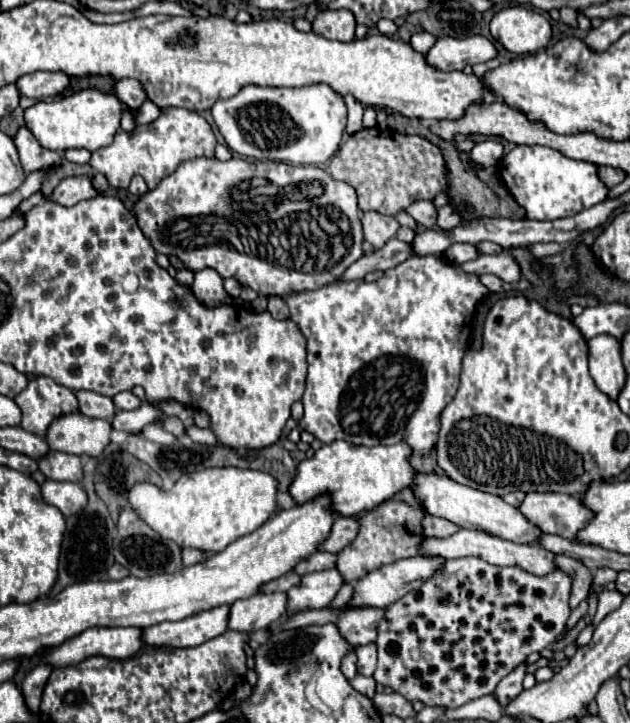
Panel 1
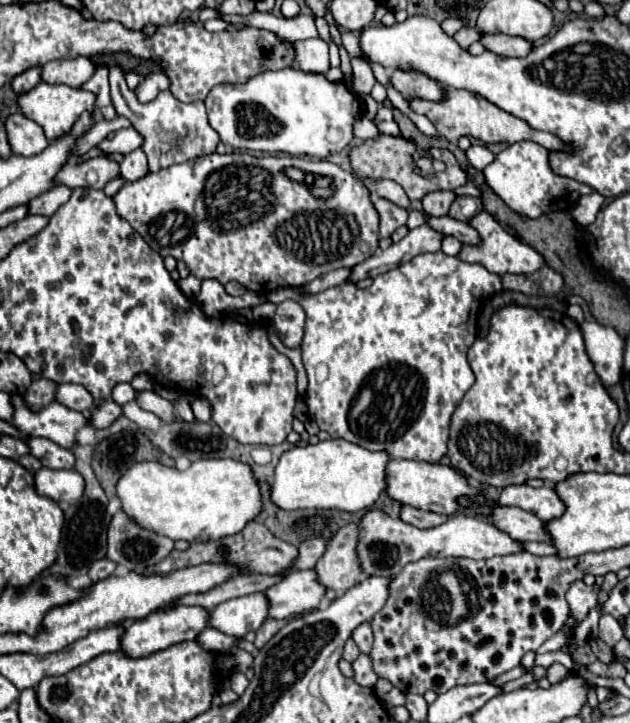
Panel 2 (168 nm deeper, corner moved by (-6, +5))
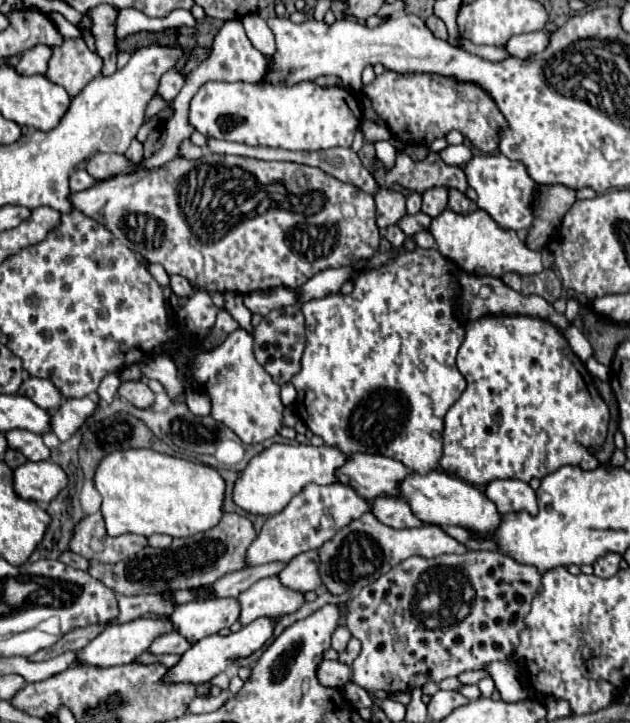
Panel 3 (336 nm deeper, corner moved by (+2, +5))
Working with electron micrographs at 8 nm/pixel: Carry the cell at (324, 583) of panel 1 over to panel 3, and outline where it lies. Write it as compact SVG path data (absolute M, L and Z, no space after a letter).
M267 577L251 585L237 597L241 605L241 625L251 623L257 617L281 617L297 611L303 605L303 595L283 587L277 577Z

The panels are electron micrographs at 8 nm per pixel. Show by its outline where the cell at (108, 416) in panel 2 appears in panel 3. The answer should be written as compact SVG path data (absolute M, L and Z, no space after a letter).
M89 397L83 399L63 399L63 405L51 413L51 431L59 437L59 441L67 441L83 421L95 411L97 403Z

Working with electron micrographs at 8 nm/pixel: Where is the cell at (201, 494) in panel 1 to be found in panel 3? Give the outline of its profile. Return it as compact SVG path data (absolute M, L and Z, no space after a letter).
M125 449L109 453L95 469L95 489L103 497L101 513L109 537L125 533L143 537L155 533L191 537L215 527L223 515L225 481L215 469L155 449Z

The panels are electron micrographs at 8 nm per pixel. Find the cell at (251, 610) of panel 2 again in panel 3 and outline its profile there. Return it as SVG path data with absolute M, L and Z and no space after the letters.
M237 599L191 601L185 605L177 605L169 615L169 621L175 625L175 631L187 637L187 641L191 643L231 627L231 623L235 623L237 619L239 619Z

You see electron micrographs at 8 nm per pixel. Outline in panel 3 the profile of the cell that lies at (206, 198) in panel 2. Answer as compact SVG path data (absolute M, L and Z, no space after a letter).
M207 153L197 161L189 161L185 157L175 157L173 161L165 163L163 167L157 169L145 169L129 175L117 175L105 181L97 181L93 187L77 193L69 193L71 205L81 211L83 215L99 221L105 229L109 229L123 245L127 245L131 251L143 255L149 263L159 263L165 267L169 275L181 275L189 279L197 289L203 291L233 291L233 293L251 293L259 289L273 289L273 287L301 287L307 279L313 275L325 271L325 269L337 269L337 267L347 267L357 261L369 259L379 251L379 227L375 223L375 201L369 193L363 193L361 189L355 189L355 185L347 185L321 169L309 167L309 165L299 165L299 163L287 163L287 161L261 161L261 159L249 159L249 157L237 157L237 155L213 155Z

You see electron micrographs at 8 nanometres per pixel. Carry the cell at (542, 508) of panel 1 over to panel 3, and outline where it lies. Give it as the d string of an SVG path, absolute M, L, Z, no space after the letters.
M497 479L491 481L485 489L485 497L495 503L499 513L513 513L513 511L529 511L531 515L537 513L537 499L535 491L529 483L517 479Z

